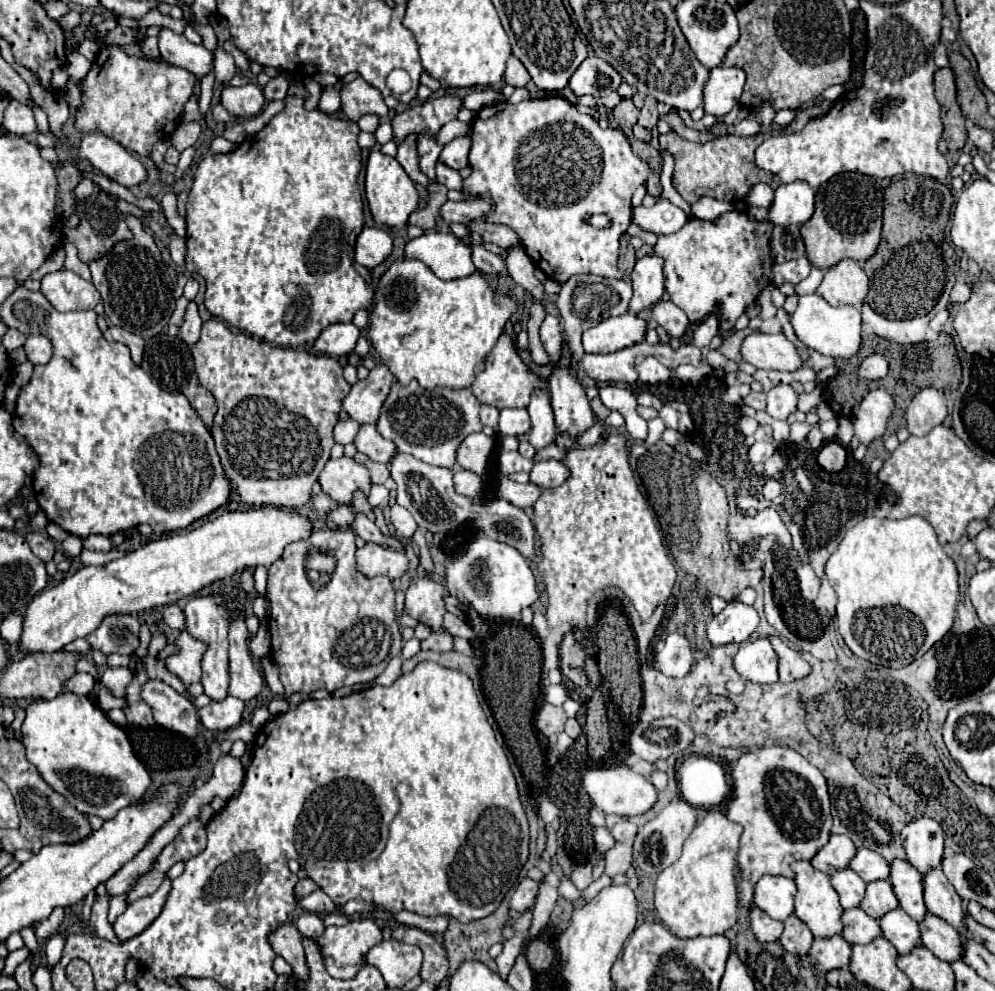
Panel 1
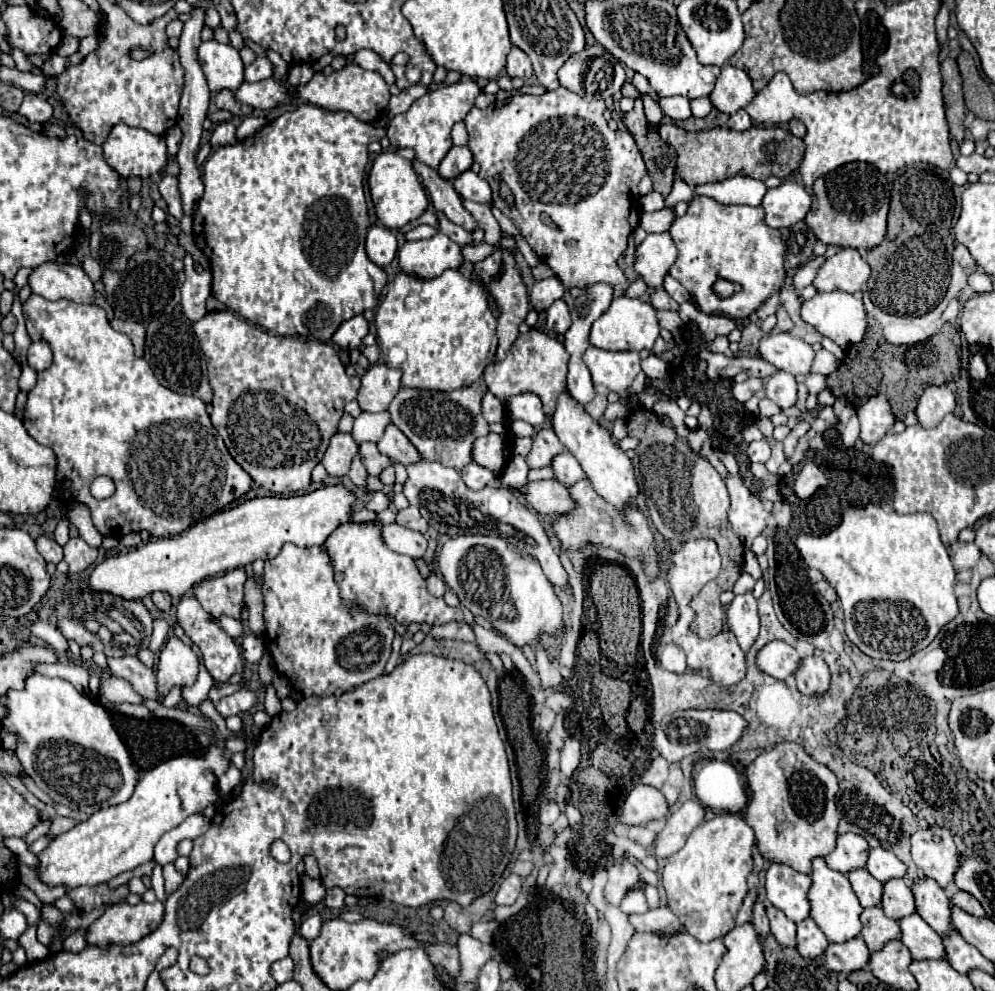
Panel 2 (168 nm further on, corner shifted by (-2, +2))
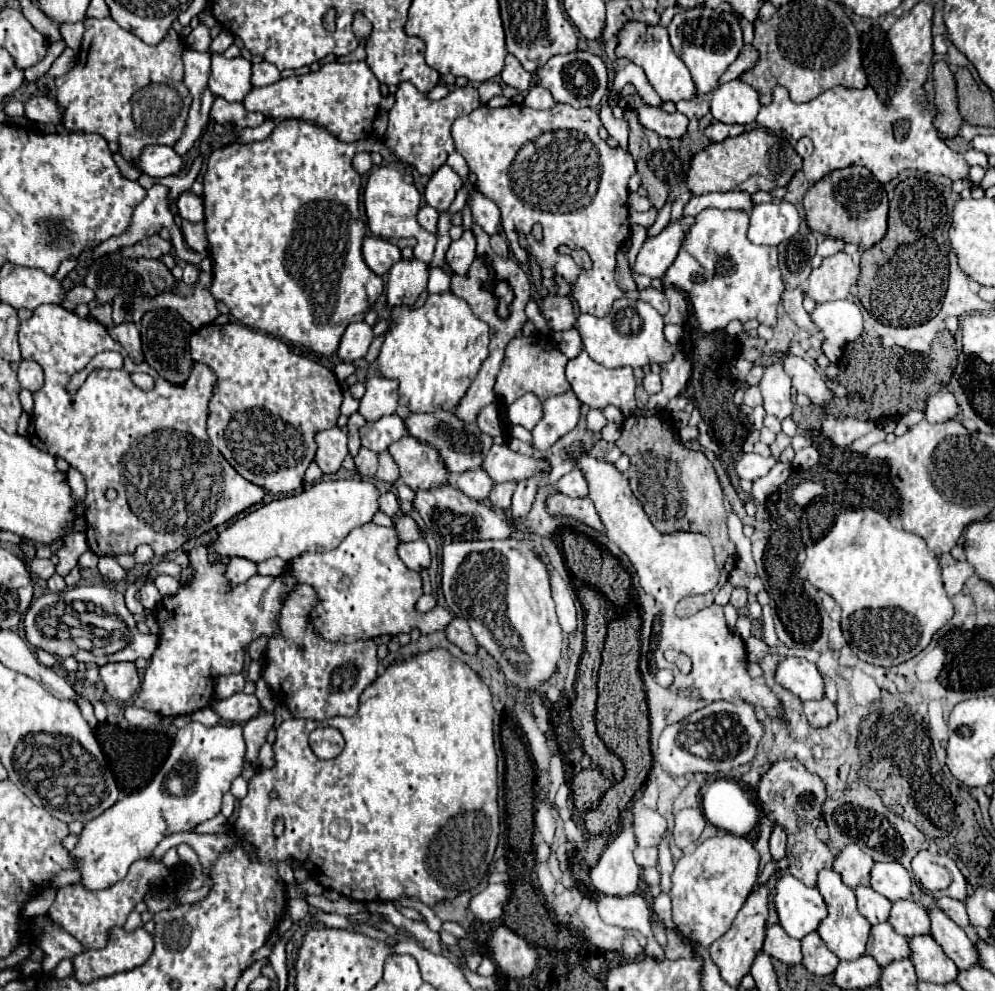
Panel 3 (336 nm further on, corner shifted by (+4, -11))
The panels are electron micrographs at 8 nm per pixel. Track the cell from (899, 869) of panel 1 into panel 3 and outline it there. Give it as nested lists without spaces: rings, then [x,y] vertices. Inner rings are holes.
[[[939,907],[929,909],[929,921],[931,921],[931,931],[929,931],[931,937],[939,943],[945,955],[959,969],[969,969],[977,965],[975,945],[969,941],[969,937],[957,923],[953,923]]]

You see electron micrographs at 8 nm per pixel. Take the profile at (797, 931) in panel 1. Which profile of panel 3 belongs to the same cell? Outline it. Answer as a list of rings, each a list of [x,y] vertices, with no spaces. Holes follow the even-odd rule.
[[[809,933],[801,939],[803,947],[803,967],[813,975],[831,975],[839,963],[817,933]]]

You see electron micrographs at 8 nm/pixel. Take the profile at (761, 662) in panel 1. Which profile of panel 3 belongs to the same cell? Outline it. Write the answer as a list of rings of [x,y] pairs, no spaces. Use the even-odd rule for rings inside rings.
[[[797,657],[783,659],[775,669],[775,681],[783,689],[797,695],[801,701],[821,699],[825,695],[823,677],[817,665],[809,663],[807,659],[797,659]]]

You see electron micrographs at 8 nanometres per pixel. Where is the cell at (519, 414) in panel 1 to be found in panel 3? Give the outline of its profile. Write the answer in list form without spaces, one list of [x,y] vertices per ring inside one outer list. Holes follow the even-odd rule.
[[[525,393],[523,397],[519,397],[515,403],[509,405],[509,411],[507,411],[511,425],[521,425],[529,431],[533,431],[541,415],[543,415],[541,401],[533,393]]]

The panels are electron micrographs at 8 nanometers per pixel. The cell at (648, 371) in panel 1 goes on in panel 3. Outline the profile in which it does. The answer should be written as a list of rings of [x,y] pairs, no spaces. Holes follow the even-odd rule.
[[[647,373],[643,379],[643,387],[647,389],[647,393],[659,393],[661,391],[661,379],[657,373]]]

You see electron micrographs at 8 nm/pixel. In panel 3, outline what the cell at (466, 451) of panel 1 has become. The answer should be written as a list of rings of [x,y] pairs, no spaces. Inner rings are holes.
[[[493,445],[483,459],[481,469],[495,481],[523,481],[539,471],[549,471],[549,463],[537,457],[525,457],[511,451],[507,445]]]

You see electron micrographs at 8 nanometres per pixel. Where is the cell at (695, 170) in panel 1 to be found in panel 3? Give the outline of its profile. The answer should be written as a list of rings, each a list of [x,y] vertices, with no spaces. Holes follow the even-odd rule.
[[[763,129],[729,137],[721,143],[711,143],[703,151],[695,153],[687,171],[687,187],[693,195],[705,195],[711,191],[773,191],[775,187],[787,187],[793,175],[801,171],[801,157],[793,145]]]

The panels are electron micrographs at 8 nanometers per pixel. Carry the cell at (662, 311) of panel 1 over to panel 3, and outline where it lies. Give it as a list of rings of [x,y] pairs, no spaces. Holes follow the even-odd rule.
[[[649,287],[649,289],[639,291],[639,299],[645,301],[645,303],[649,303],[649,305],[653,305],[661,315],[667,315],[667,311],[669,311],[669,301],[665,299],[663,291],[657,291],[657,289]]]

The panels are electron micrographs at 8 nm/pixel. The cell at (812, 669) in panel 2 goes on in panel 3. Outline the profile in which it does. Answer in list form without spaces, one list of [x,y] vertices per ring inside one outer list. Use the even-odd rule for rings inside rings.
[[[827,697],[817,701],[803,701],[803,711],[813,727],[827,727],[831,721],[837,719],[835,703],[831,703]]]

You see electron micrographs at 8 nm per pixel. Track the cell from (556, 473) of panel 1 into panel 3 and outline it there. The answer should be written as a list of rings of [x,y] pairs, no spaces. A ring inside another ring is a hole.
[[[573,469],[571,473],[563,475],[559,481],[557,481],[557,491],[569,495],[569,497],[587,497],[587,481],[583,477],[583,473],[579,469]]]

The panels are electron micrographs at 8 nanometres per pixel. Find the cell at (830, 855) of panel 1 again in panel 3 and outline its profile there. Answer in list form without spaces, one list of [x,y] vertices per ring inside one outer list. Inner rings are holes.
[[[855,843],[841,849],[841,853],[835,857],[835,863],[833,863],[833,871],[837,871],[843,883],[851,889],[859,885],[869,885],[871,867],[873,867],[873,859],[865,855]]]

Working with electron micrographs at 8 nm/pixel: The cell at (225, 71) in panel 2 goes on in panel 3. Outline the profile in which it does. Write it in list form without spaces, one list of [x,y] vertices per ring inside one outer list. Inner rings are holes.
[[[211,53],[211,75],[209,89],[215,97],[223,97],[225,101],[243,101],[243,97],[251,91],[251,63],[243,57],[225,59],[219,53]]]

